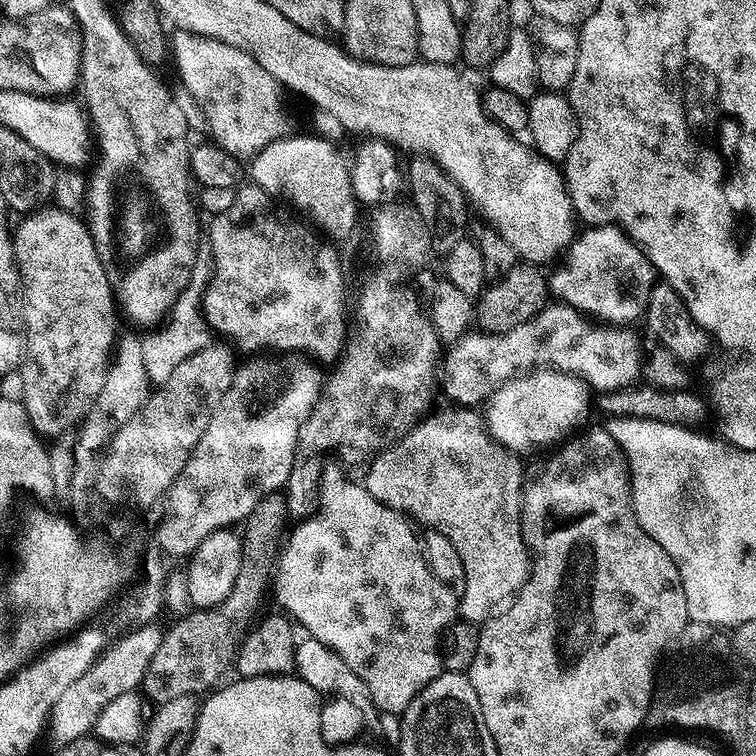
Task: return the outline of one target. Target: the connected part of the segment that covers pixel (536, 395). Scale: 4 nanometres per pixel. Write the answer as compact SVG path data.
M547 376L531 380L520 389L500 388L487 398L488 417L484 416L482 423L492 439L513 454L528 452L531 448L544 448L547 444L556 446L577 431L576 423L588 412L588 394L590 387L584 376L573 379Z

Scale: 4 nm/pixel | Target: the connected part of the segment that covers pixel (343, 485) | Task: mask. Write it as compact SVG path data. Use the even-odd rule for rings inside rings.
M337 470L327 472L322 477L320 482L320 503L317 504L316 511L311 516L303 517L297 523L300 525L289 534L288 549L281 554L280 565L277 568L275 565L274 568L274 574L276 570L276 600L285 608L281 609L299 627L301 624L308 631L305 633L311 639L325 644L334 654L338 654L338 658L342 658L342 662L346 662L346 666L350 666L350 670L354 670L354 674L358 674L358 678L362 678L368 696L377 709L381 708L384 714L402 714L410 706L413 698L442 671L442 665L440 665L442 637L445 635L448 625L457 619L458 592L457 589L452 589L446 581L439 580L428 569L428 564L424 561L424 552L420 549L420 540L416 537L415 530L417 531L417 529L410 523L409 517L405 516L403 512L395 512L388 505L378 502L378 498L374 498L366 491L363 483L356 481L355 484L354 481L346 480L343 476L345 475Z

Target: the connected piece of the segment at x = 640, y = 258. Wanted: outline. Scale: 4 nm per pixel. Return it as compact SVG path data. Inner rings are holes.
M602 224L585 227L583 232L584 244L580 238L573 239L566 249L566 255L555 265L557 268L552 276L550 272L547 277L546 288L553 297L564 296L564 300L599 309L615 296L623 297L627 284L648 284L654 280L654 269L648 261L648 255L628 237L623 228ZM583 248L584 256L580 253ZM583 260L588 268L579 268Z

